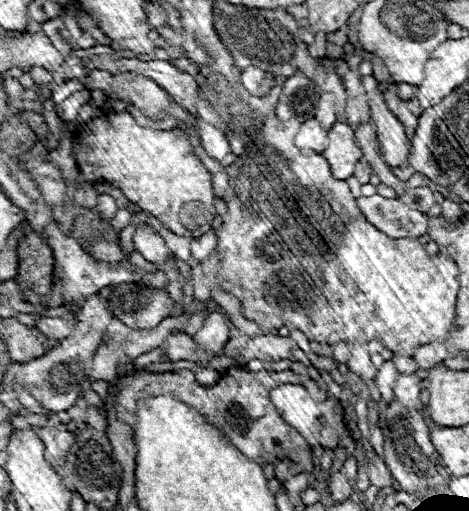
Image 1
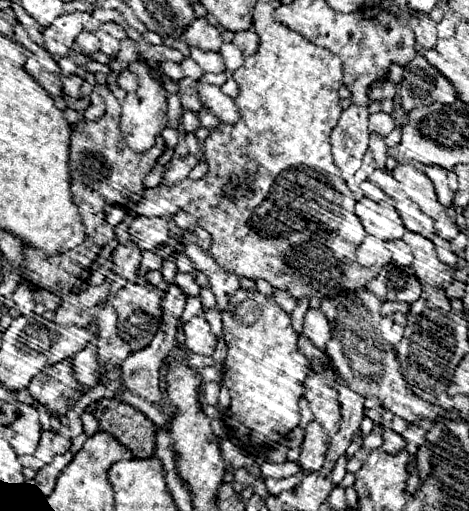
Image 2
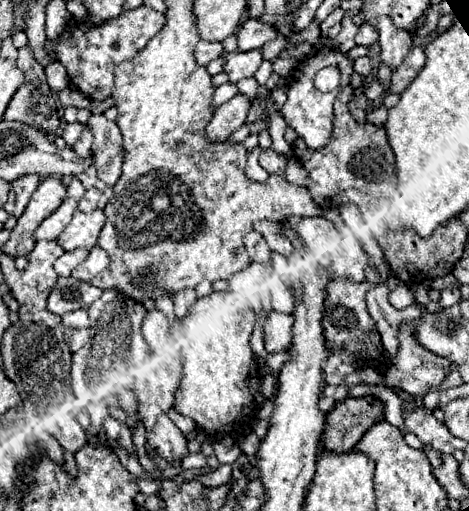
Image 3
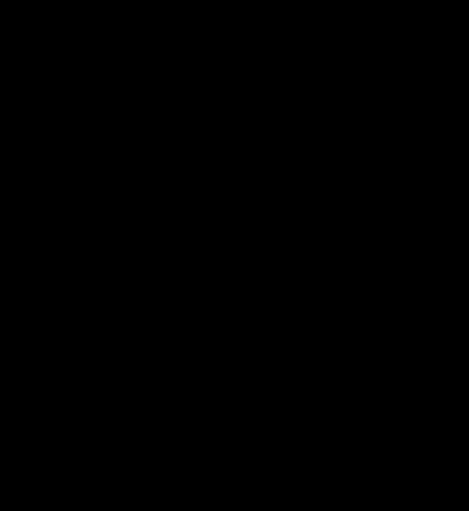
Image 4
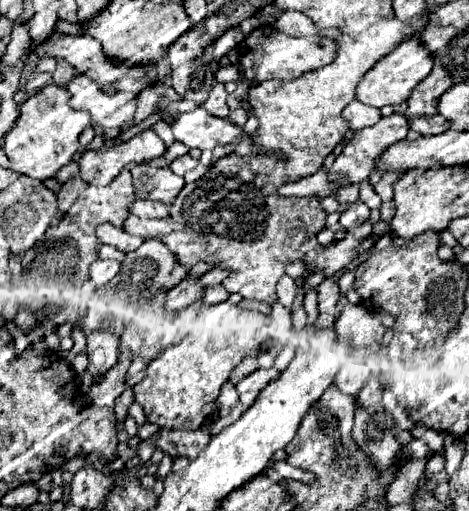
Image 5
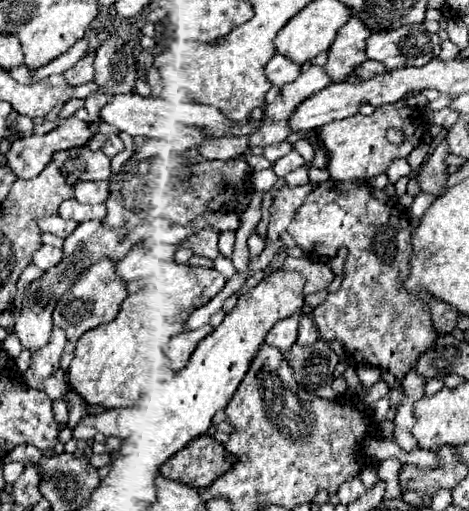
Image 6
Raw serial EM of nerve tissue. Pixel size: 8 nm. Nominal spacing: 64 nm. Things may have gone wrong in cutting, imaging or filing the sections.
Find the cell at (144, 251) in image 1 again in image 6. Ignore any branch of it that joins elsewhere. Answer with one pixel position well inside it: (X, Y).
(181, 347)

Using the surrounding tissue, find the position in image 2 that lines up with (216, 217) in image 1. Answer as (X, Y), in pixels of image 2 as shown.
(257, 291)

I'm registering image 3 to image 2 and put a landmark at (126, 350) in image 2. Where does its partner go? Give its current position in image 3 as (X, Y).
(353, 339)

